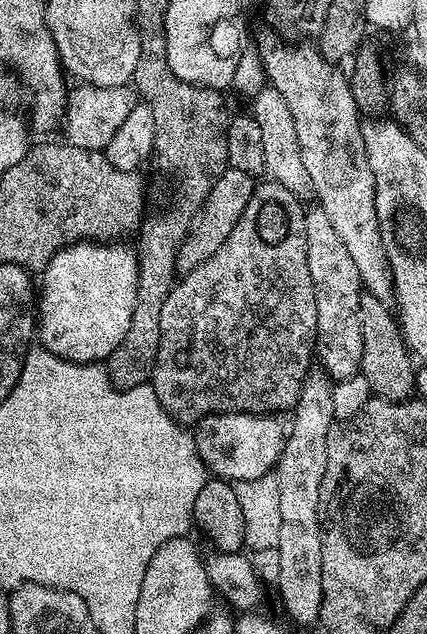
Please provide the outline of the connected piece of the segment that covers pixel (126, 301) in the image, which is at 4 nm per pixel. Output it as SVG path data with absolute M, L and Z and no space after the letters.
M79 241L60 249L46 263L39 277L39 341L44 349L59 359L91 365L108 362L109 357L123 343L123 335L131 327L131 311L135 311L135 295L139 287L137 254L124 249L121 243Z

